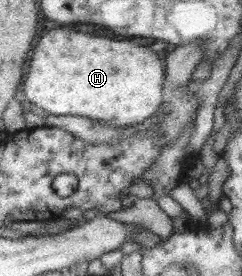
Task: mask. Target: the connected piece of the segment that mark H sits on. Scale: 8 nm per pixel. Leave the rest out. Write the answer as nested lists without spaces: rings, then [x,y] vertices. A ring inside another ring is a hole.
[[[58,26],[56,29],[50,29],[45,35],[42,35],[41,37],[38,38],[38,42],[36,43],[36,47],[32,49],[32,57],[30,57],[30,63],[28,63],[28,73],[26,73],[26,77],[24,77],[24,81],[22,84],[22,93],[24,94],[24,97],[35,107],[40,107],[40,109],[44,110],[48,114],[52,115],[59,115],[59,116],[84,116],[84,117],[89,117],[90,120],[98,120],[101,124],[112,124],[113,126],[120,126],[121,128],[129,126],[129,125],[134,125],[134,124],[139,124],[140,122],[143,122],[146,117],[151,116],[152,114],[155,113],[156,108],[158,107],[158,104],[162,101],[164,101],[165,97],[165,89],[163,86],[163,77],[164,77],[164,72],[163,72],[163,62],[160,61],[160,57],[158,57],[157,53],[154,53],[154,51],[150,51],[150,48],[146,49],[146,47],[142,47],[142,45],[136,45],[134,41],[118,41],[115,38],[110,38],[110,37],[105,37],[104,35],[96,35],[96,33],[101,33],[101,32],[92,32],[92,33],[84,33],[84,32],[79,32],[74,30],[74,27],[72,26]]]

